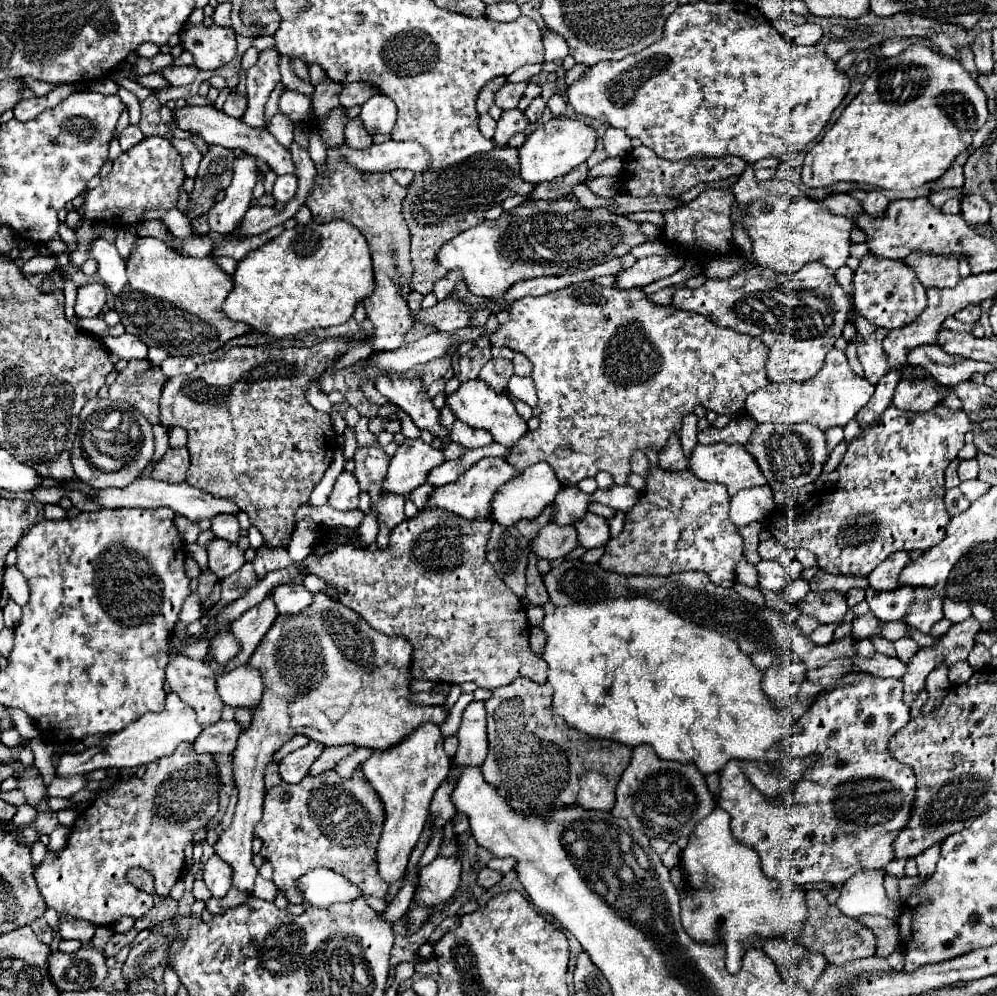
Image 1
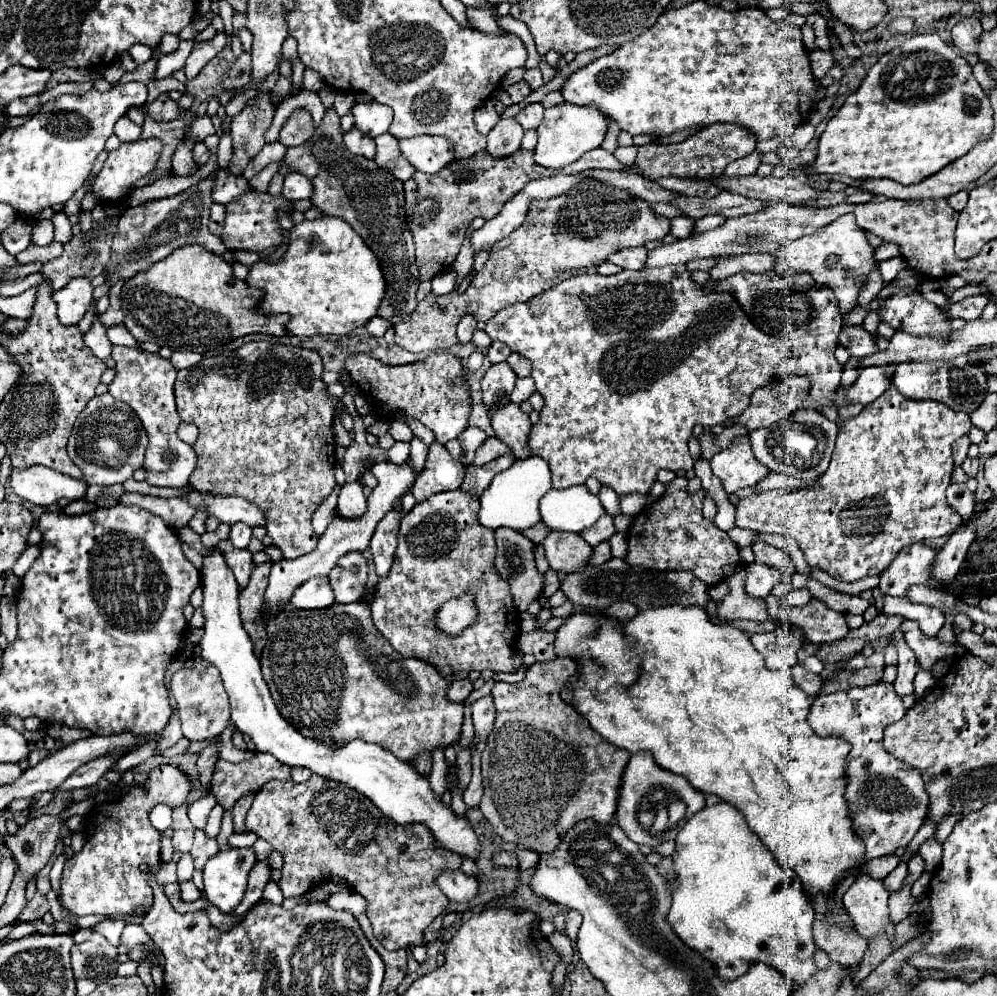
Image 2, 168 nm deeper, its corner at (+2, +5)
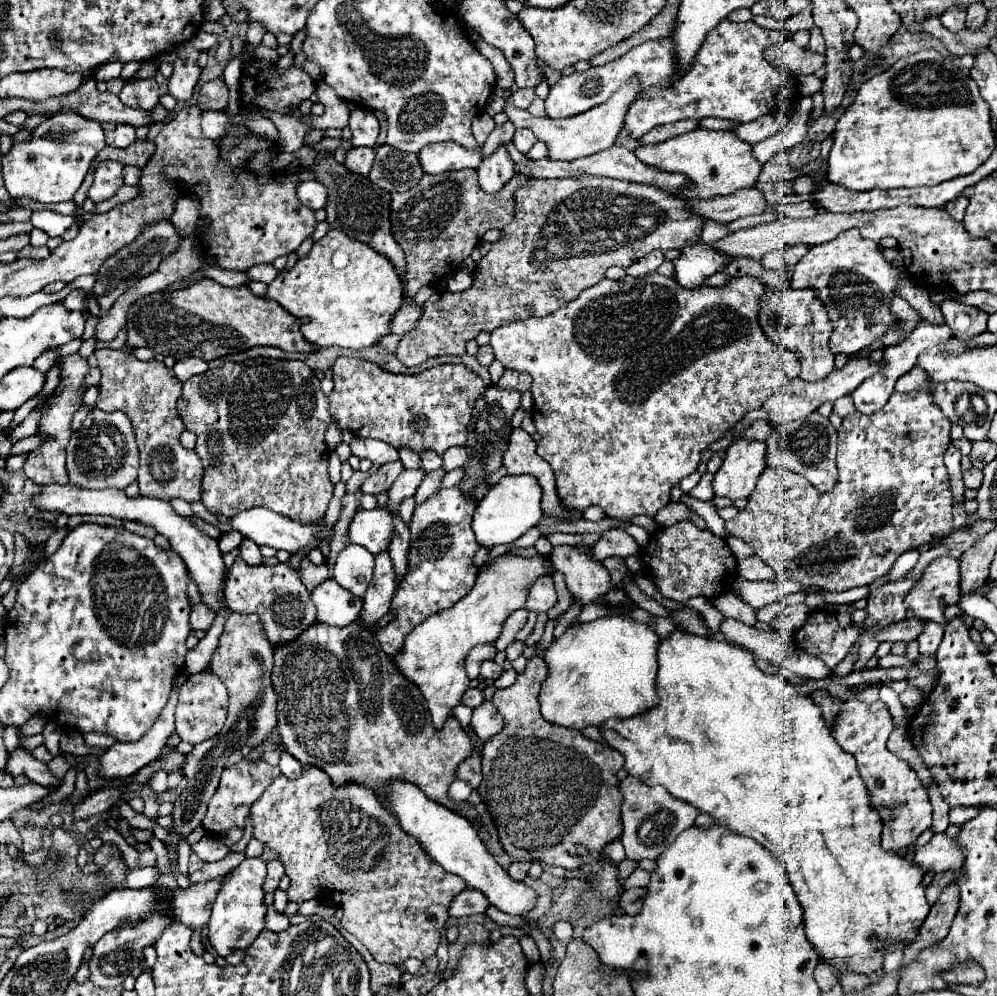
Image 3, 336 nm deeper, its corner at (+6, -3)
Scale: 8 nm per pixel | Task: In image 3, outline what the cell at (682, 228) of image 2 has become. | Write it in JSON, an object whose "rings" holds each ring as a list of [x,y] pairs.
{"rings":[[[694,240],[688,244],[688,248],[682,248],[680,258],[674,260],[676,266],[676,280],[682,286],[688,288],[698,288],[704,286],[704,280],[712,276],[716,270],[722,270],[724,264],[728,264],[730,258],[714,252],[708,244],[702,240]]]}

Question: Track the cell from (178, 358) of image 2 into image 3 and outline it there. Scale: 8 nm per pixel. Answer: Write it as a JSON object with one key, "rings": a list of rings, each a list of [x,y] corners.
{"rings":[[[186,358],[186,360],[182,360],[182,362],[176,362],[172,370],[174,370],[174,374],[176,374],[182,382],[186,382],[190,376],[200,374],[200,372],[206,372],[206,370],[208,370],[208,364],[206,364],[204,360],[200,360],[200,358]]]}

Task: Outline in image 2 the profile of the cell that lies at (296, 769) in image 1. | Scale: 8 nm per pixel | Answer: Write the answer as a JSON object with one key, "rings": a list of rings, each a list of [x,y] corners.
{"rings":[[[256,754],[250,760],[232,764],[218,760],[212,778],[212,794],[224,810],[232,810],[236,800],[258,792],[268,780],[288,780],[290,766],[280,764],[270,754]]]}

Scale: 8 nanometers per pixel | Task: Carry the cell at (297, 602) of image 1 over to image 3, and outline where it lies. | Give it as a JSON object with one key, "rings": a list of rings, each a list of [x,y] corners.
{"rings":[[[332,578],[324,580],[310,592],[310,600],[316,606],[316,620],[330,626],[346,626],[362,612],[362,600],[350,596]]]}

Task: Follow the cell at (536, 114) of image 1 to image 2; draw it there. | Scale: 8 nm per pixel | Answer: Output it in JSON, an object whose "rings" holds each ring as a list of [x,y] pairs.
{"rings":[[[530,104],[526,106],[518,116],[516,116],[516,122],[524,128],[524,130],[536,130],[542,122],[542,104]]]}

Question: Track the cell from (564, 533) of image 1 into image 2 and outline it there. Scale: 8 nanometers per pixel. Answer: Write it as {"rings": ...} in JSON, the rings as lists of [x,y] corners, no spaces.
{"rings":[[[552,532],[544,540],[544,550],[550,568],[566,574],[586,568],[592,556],[592,546],[586,544],[586,540],[582,540],[580,534],[572,532]]]}

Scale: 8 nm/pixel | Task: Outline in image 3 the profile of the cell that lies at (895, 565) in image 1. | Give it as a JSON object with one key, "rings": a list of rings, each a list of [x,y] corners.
{"rings":[[[940,556],[928,564],[926,572],[918,578],[914,588],[904,596],[906,608],[920,620],[934,620],[946,627],[946,619],[942,616],[944,608],[956,604],[960,600],[960,562],[952,556]]]}

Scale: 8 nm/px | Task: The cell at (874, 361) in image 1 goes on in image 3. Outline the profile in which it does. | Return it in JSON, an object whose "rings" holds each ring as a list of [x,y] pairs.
{"rings":[[[850,228],[840,232],[834,240],[808,250],[808,254],[794,268],[792,288],[816,290],[834,324],[830,350],[834,354],[854,356],[878,340],[896,320],[896,316],[888,312],[888,306],[900,278],[906,278],[906,274],[898,274],[898,270],[884,260],[880,246],[862,238],[858,228]]]}

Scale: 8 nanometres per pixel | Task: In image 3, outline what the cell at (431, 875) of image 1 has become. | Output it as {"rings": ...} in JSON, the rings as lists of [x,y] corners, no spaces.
{"rings":[[[466,888],[458,896],[454,896],[454,900],[450,902],[450,916],[460,918],[460,916],[470,916],[470,914],[480,914],[480,912],[486,912],[486,908],[488,908],[486,896],[478,890]]]}

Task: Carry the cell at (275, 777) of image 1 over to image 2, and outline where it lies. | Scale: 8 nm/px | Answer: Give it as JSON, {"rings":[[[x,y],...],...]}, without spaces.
{"rings":[[[250,794],[250,796],[242,796],[242,800],[238,800],[236,806],[232,808],[232,816],[234,816],[234,830],[236,830],[238,834],[246,832],[246,814],[248,814],[248,808],[250,808],[252,800],[254,800],[254,794]]]}

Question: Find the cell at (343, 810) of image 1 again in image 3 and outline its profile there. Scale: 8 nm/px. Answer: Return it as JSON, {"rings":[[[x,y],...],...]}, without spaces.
{"rings":[[[302,766],[302,778],[296,782],[278,776],[270,788],[250,808],[254,838],[278,854],[284,864],[290,886],[286,890],[290,902],[304,902],[310,898],[332,902],[344,908],[342,926],[352,932],[374,956],[384,964],[404,964],[408,958],[430,958],[440,942],[440,930],[448,920],[450,900],[466,888],[466,882],[434,864],[420,844],[398,828],[370,790],[356,784],[334,786],[326,772],[314,766]]]}

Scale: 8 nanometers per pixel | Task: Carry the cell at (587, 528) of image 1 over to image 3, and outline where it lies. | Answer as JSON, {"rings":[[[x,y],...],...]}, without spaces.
{"rings":[[[612,528],[600,534],[600,540],[590,546],[590,554],[596,560],[606,560],[608,556],[632,556],[636,554],[636,540],[620,528]]]}

